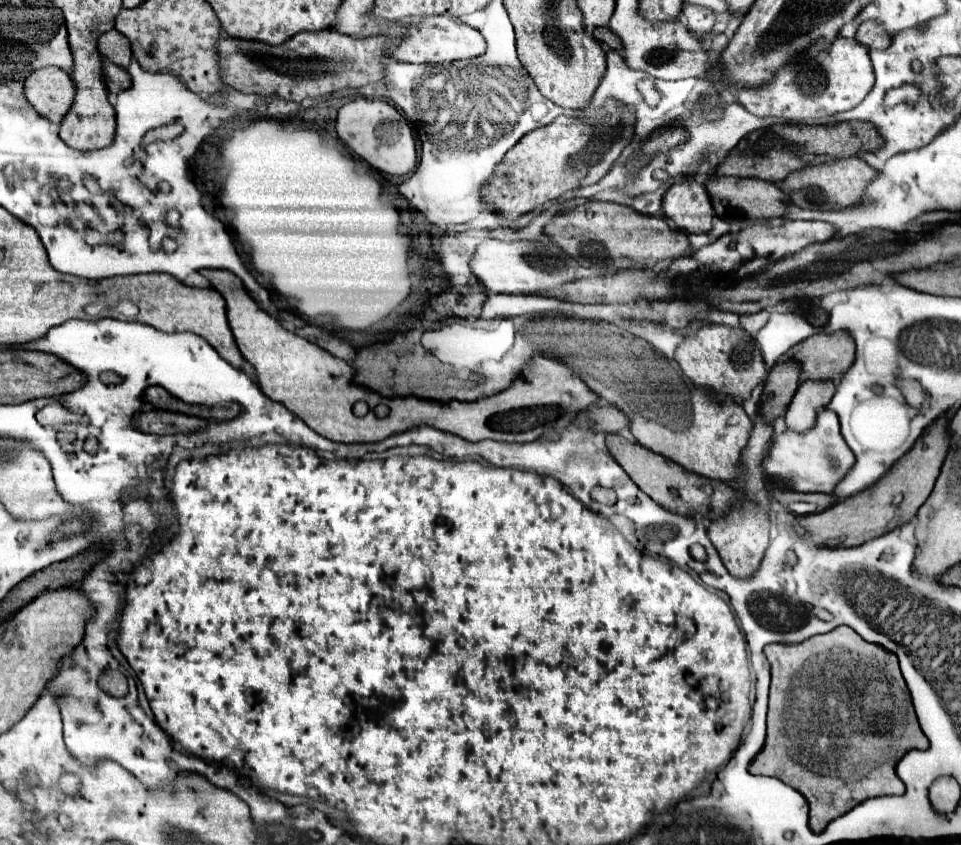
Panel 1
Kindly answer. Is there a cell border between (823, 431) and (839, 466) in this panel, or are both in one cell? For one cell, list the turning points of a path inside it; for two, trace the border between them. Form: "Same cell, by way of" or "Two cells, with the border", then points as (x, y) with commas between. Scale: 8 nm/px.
Same cell, by way of (839, 444)

